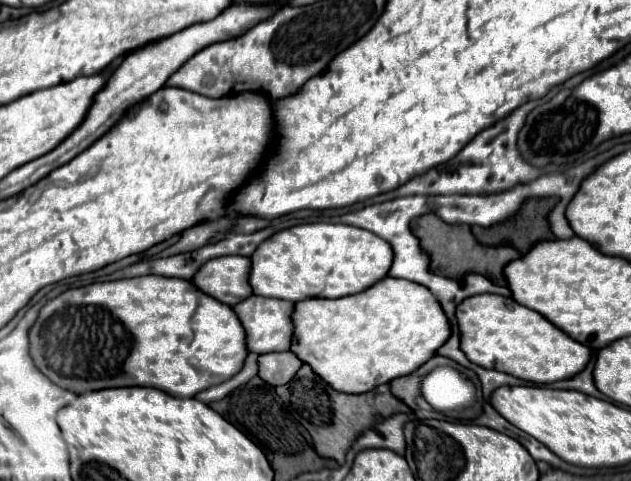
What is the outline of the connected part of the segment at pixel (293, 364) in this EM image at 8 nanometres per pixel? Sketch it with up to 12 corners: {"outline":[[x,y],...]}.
{"outline":[[293,353],[259,355],[259,377],[277,387],[303,365]]}

